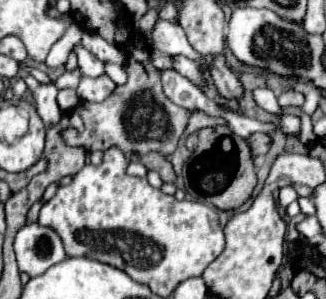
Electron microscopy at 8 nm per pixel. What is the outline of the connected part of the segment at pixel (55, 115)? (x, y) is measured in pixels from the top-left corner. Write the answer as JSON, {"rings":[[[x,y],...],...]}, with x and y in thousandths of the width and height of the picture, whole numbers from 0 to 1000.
{"rings":[[[83,254],[77,261],[83,288],[89,288],[89,308],[101,314],[101,334],[107,334],[107,361],[126,388],[126,401],[138,415],[175,415],[193,388],[181,348],[175,348],[175,294],[163,281],[120,281],[101,254]]]}

